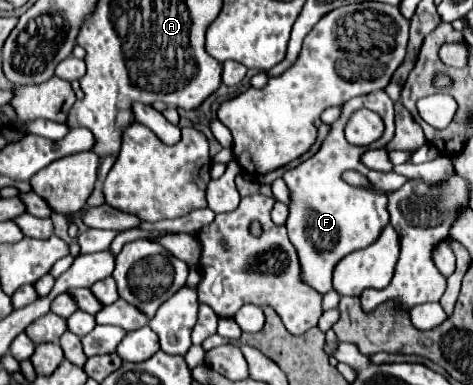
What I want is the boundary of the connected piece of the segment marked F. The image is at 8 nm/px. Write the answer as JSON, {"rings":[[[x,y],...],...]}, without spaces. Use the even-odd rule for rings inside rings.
{"rings":[[[384,90],[352,98],[342,106],[342,116],[332,124],[332,130],[326,136],[322,148],[312,158],[304,160],[298,168],[292,168],[284,174],[284,182],[292,190],[292,202],[288,206],[290,216],[288,216],[288,222],[286,222],[288,238],[294,244],[298,258],[300,258],[302,282],[308,284],[310,288],[314,288],[320,294],[326,294],[328,290],[332,290],[334,264],[342,256],[374,244],[374,240],[378,240],[378,236],[382,234],[382,230],[388,224],[386,192],[400,188],[406,182],[406,178],[396,174],[396,172],[384,174],[384,172],[368,170],[360,162],[360,154],[366,152],[368,148],[384,146],[386,142],[392,140],[392,136],[394,136],[394,106],[392,106],[392,100],[388,98],[388,94]],[[360,108],[368,108],[372,112],[378,112],[380,118],[384,120],[382,138],[376,140],[372,146],[364,146],[364,148],[352,146],[344,138],[346,122]],[[344,170],[356,170],[356,172],[364,174],[374,184],[376,190],[360,190],[360,188],[348,186],[340,178]]]}

